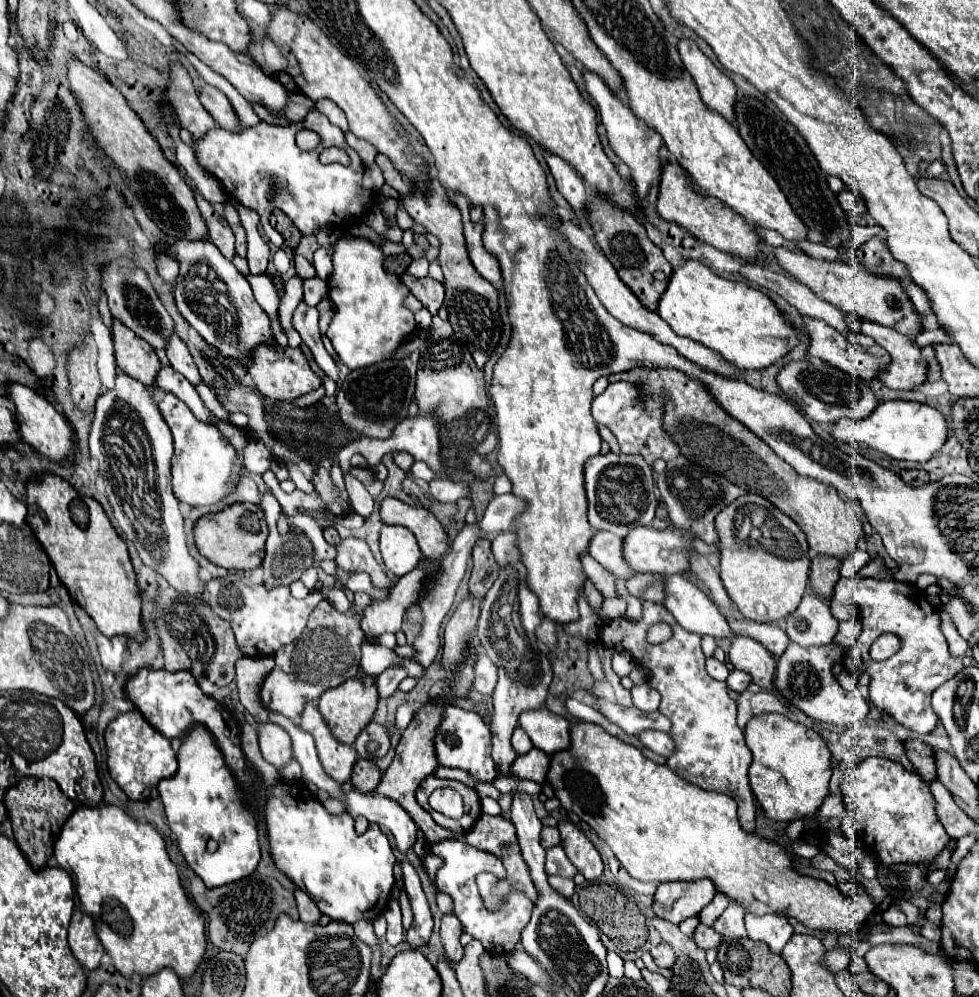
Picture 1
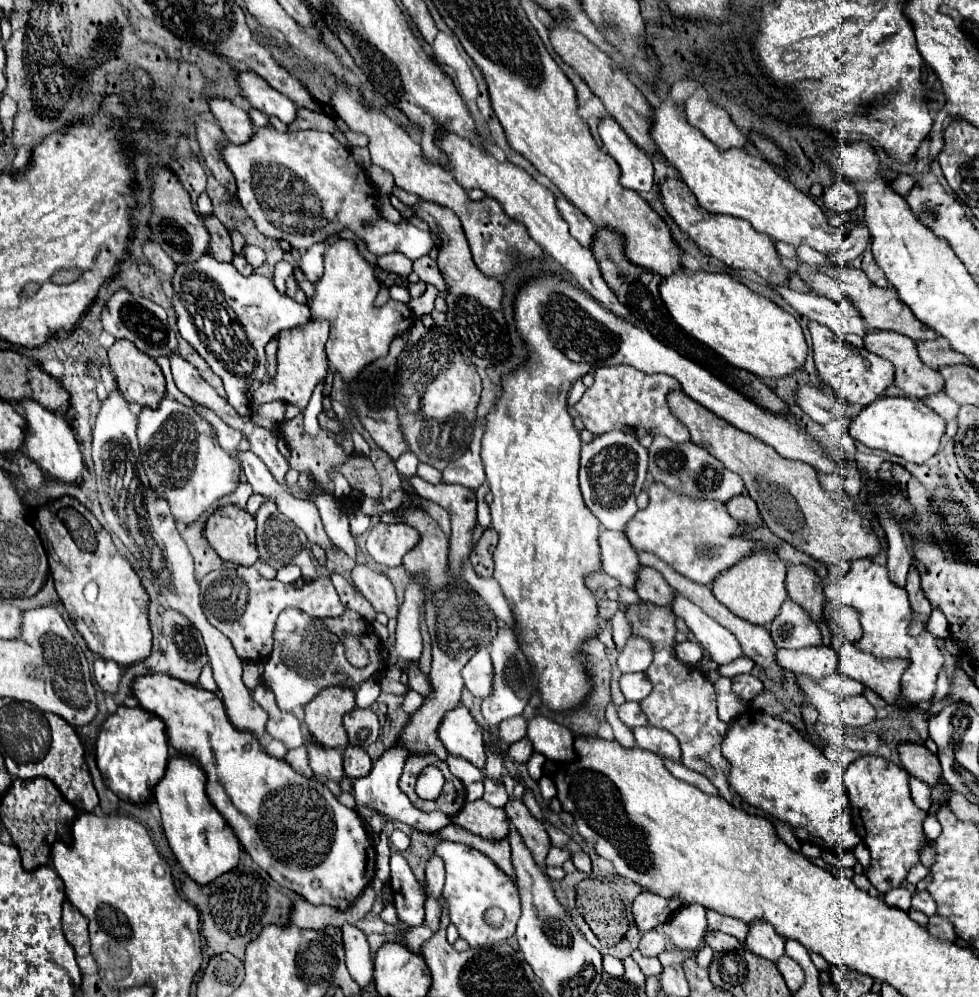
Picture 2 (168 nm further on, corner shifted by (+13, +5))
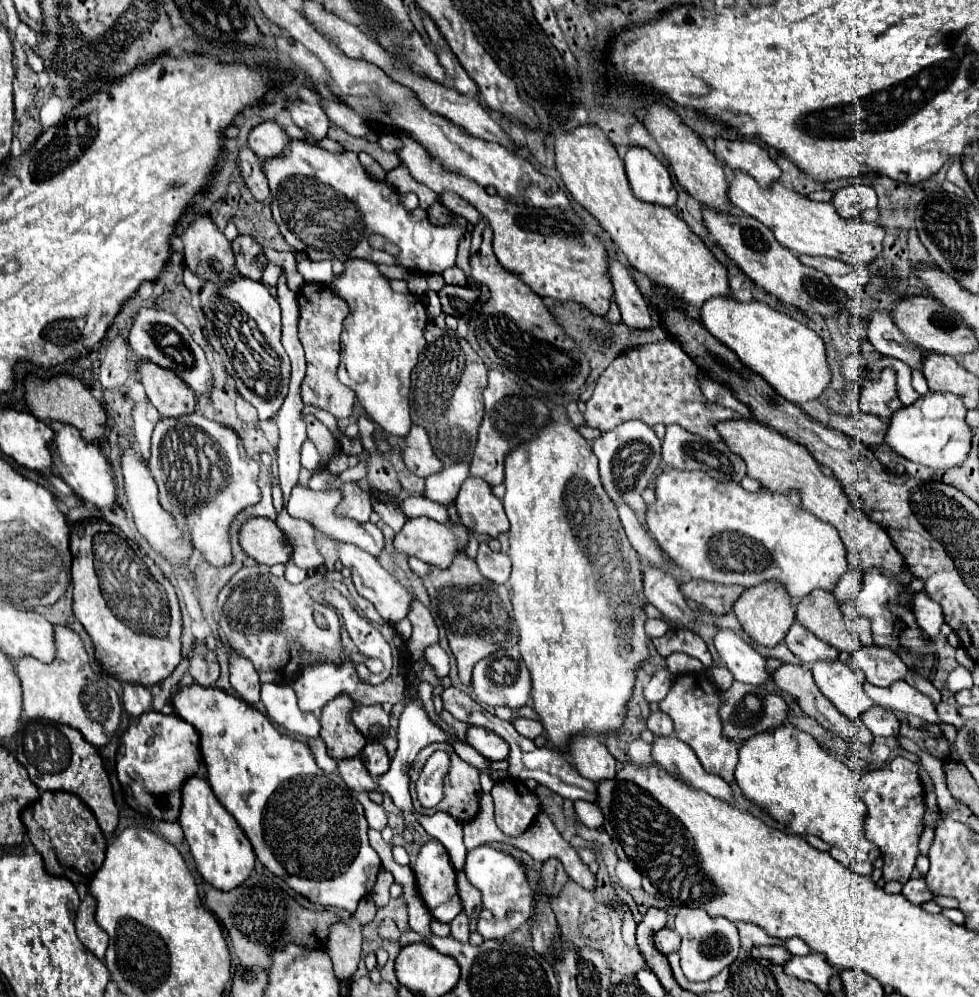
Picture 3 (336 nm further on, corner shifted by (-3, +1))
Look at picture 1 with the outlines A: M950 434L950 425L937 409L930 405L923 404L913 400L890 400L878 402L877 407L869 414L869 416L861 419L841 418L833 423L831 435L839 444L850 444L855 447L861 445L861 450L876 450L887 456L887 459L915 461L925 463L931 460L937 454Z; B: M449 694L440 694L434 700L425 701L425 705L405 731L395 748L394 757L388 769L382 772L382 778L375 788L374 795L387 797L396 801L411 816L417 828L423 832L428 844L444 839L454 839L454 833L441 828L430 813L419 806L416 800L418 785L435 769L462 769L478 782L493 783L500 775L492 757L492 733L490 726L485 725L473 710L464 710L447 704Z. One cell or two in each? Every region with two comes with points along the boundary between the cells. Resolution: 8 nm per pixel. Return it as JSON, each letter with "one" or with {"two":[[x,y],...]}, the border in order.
{"A":"one","B":{"two":[[446,703],[441,709],[441,720],[433,731],[432,739],[433,755],[439,765]]}}

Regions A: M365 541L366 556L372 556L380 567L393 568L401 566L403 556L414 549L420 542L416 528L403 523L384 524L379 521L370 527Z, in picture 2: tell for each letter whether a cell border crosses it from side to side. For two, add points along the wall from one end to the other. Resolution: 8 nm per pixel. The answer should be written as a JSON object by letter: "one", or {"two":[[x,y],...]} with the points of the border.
{"A":"one"}

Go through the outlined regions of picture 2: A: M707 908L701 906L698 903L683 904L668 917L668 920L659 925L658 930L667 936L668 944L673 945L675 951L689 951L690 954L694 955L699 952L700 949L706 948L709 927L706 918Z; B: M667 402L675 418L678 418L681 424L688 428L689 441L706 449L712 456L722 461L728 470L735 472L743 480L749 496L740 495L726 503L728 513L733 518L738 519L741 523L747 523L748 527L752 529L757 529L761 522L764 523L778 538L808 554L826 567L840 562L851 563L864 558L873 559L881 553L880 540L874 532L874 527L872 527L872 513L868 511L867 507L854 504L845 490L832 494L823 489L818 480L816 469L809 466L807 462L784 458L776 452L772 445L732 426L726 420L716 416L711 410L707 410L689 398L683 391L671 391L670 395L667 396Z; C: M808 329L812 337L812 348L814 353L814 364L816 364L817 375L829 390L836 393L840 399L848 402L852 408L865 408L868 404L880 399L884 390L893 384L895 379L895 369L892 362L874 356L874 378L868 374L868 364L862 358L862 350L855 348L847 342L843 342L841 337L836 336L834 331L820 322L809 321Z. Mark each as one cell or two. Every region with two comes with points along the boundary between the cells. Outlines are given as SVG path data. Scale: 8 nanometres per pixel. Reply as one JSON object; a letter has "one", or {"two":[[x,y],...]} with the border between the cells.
{"A":"one","B":{"two":[[749,494],[749,497],[756,504],[761,521]]},"C":"one"}

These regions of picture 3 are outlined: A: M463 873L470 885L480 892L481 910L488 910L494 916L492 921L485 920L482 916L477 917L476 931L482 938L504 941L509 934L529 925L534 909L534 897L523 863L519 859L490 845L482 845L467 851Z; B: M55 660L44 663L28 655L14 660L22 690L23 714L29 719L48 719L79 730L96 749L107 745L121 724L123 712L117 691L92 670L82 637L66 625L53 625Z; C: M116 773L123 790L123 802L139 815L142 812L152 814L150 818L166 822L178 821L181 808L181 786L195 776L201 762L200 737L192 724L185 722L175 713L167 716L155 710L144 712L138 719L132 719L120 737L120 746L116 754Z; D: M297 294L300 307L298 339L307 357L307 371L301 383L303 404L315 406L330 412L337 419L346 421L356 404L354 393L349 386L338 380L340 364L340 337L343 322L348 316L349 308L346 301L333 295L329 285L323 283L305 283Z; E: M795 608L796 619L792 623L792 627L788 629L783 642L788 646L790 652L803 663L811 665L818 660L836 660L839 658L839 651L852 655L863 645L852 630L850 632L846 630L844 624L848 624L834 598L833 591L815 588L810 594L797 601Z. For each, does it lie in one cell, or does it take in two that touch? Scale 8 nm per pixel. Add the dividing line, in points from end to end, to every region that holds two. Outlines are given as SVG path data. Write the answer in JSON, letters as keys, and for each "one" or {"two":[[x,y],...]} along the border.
{"A":"one","B":"one","C":"one","D":"one","E":{"two":[[795,619],[817,635],[839,650]]}}

